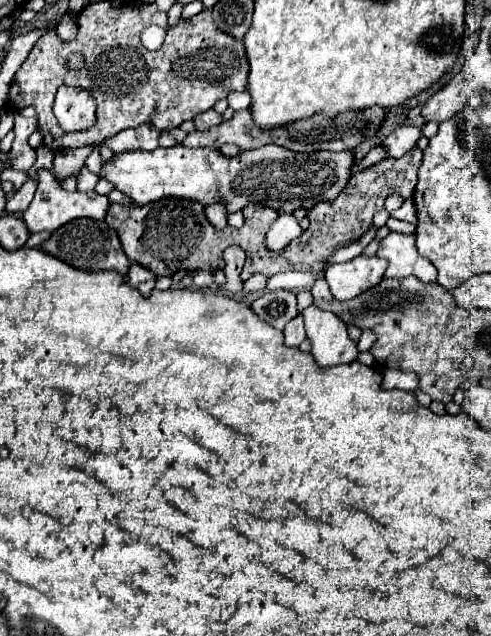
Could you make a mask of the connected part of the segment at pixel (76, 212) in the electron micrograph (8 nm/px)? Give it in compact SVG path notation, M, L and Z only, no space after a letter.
M40 170L38 172L38 188L34 194L34 200L30 202L30 206L24 210L22 220L26 222L26 228L34 234L34 232L54 232L60 226L68 224L70 220L76 218L92 218L92 220L102 220L106 216L106 206L110 206L106 196L100 196L96 192L66 192L60 188L58 180L48 172L48 170Z

